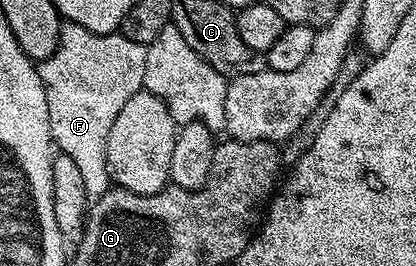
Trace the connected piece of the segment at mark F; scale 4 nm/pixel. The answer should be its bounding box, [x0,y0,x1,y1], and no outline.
[38,22,148,201]

